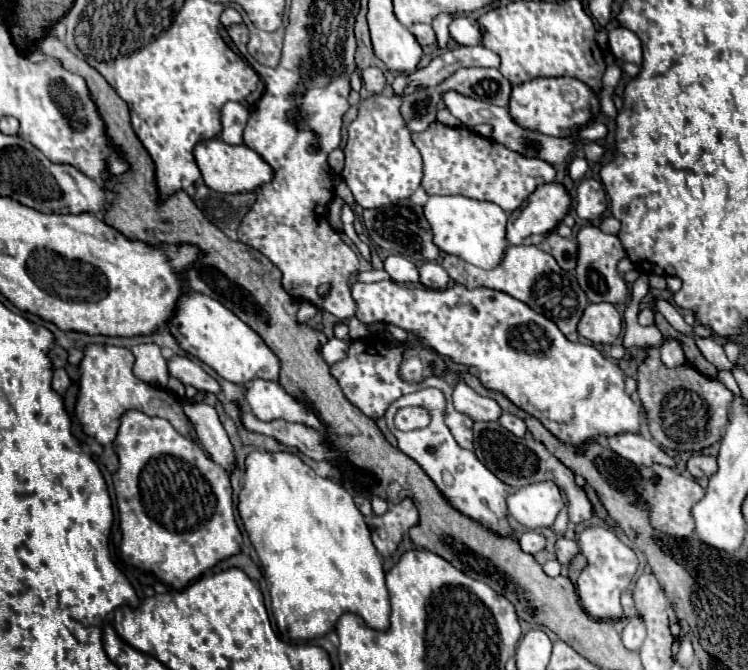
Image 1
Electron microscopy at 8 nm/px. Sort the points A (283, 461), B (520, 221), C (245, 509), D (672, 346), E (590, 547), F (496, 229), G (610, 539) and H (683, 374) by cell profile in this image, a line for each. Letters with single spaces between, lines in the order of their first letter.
A C
B
D
E G
F
H

